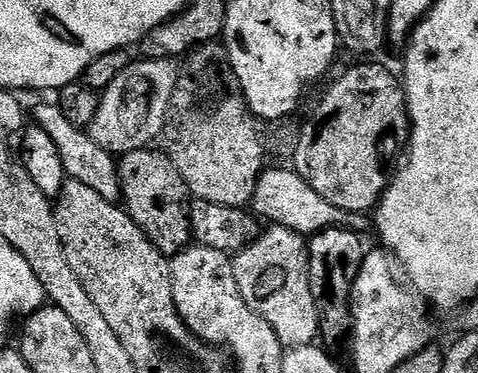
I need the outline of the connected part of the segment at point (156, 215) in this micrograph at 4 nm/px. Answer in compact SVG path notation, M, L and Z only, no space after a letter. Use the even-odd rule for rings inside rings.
M155 149L134 150L119 158L121 198L134 224L141 228L162 255L171 259L191 244L189 210L192 196L170 155L165 150Z

